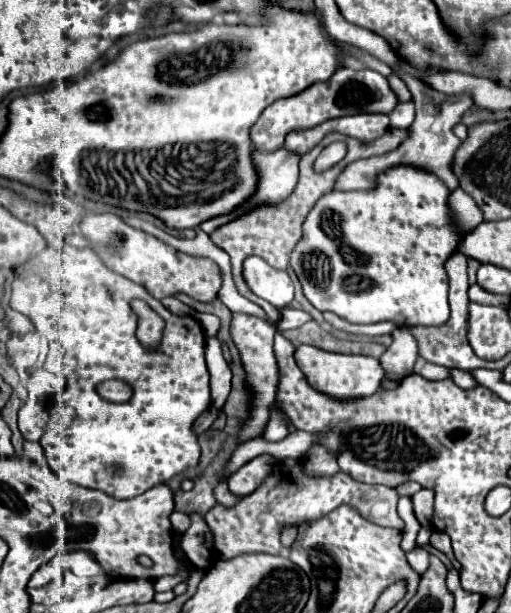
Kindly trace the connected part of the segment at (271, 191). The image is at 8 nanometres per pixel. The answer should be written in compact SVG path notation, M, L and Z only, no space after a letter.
M279 148L277 152L255 152L253 162L263 164L263 180L255 198L235 210L239 216L259 206L277 206L285 202L299 180L299 156L285 148Z

